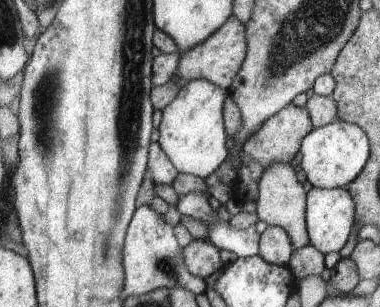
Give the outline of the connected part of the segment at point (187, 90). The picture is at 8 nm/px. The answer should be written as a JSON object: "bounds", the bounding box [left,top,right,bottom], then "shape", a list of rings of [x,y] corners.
{"bounds":[158,79,229,178],"shape":[[[195,79],[178,90],[176,98],[162,108],[162,122],[158,126],[160,148],[164,150],[168,159],[174,164],[179,173],[188,173],[199,178],[207,178],[218,170],[218,166],[228,158],[228,131],[224,128],[225,120],[222,120],[222,106],[229,97],[227,90],[204,79]]]}

